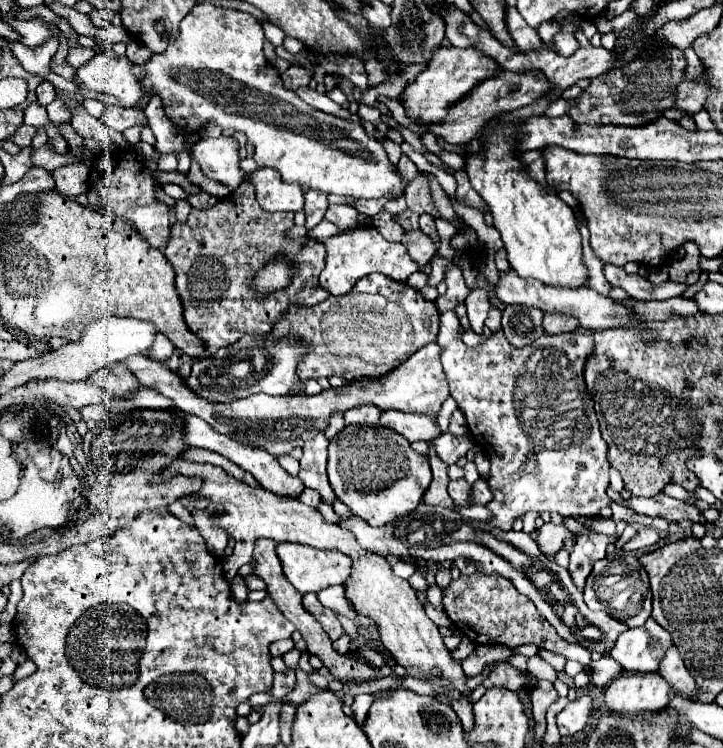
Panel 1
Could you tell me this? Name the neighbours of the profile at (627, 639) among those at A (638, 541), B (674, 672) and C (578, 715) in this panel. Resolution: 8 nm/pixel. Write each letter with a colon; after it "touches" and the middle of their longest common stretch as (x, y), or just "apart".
A: apart
B: touches (663, 658)
C: apart

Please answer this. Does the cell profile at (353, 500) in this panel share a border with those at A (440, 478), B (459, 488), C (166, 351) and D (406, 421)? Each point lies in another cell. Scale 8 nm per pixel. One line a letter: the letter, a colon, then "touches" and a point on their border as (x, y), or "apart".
A: touches (431, 480)
B: apart
C: apart
D: touches (396, 432)

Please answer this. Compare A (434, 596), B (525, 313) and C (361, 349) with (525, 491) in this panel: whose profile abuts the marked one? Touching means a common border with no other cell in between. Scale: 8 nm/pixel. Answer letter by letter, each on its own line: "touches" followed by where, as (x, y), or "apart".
A: apart
B: touches (514, 345)
C: touches (438, 327)

